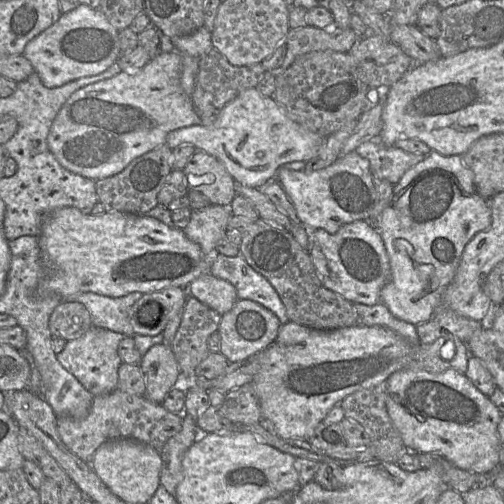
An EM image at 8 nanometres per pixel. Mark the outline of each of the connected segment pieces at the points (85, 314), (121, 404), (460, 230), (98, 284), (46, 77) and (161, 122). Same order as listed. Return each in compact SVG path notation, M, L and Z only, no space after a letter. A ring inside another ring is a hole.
M63 302L52 312L49 329L52 337L71 341L82 337L92 326L88 309L79 302Z
M116 389L111 393L94 396L90 411L83 419L67 416L57 417L57 432L64 445L78 458L87 464L91 464L97 448L108 440L132 439L150 445L157 452L161 452L165 443L182 427L182 414L173 414L167 411L162 404L154 403L145 396L137 396Z
M432 150L428 155L426 155L423 161L408 169L403 174L399 182L394 185L392 196L379 218L378 231L384 242L391 266L391 277L380 291L380 302L385 304L395 317L403 321L410 322L415 325L427 322L442 306L443 294L455 276L465 246L477 232L488 229L490 224L490 200L484 199L477 193L474 184L473 172L465 166L462 160L462 155L443 155Z
M74 207L60 208L44 218L38 242L45 270L39 290L63 298L85 292L121 297L133 292L147 294L169 287L187 289L193 280L209 272L209 260L198 244L190 241L182 230L169 227L145 214L106 211L101 215L93 215L84 214Z
M82 4L61 14L57 22L29 41L22 56L31 63L34 72L46 88L56 88L82 77L100 74L117 62L121 56L118 33L100 9Z
M177 51L161 52L155 58L151 59L142 69L133 72L121 71L117 75L89 84L75 91L61 107L56 117L54 118L50 131L47 137L48 148L59 164L66 170L89 178L95 181L114 176L122 172L134 159L154 150L155 148L167 143L168 134L176 129L188 127L191 125L201 124L201 119L196 113L192 97L187 95L183 90L180 82L181 75L181 54Z

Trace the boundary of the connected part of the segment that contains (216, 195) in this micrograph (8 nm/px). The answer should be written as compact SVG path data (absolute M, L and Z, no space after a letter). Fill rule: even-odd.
M196 151L183 172L188 191L206 196L212 205L230 206L237 195L237 183L221 161L203 151Z

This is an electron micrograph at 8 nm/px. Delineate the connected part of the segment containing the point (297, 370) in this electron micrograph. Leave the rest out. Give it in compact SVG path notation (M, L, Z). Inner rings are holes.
M288 321L280 327L275 340L256 355L258 370L251 384L259 401L262 420L272 423L274 434L283 439L307 441L331 408L340 404L351 393L374 388L394 372L406 367L424 368L432 372L443 372L452 368L465 374L468 358L472 354L467 345L452 334L438 337L428 344L413 345L394 330L381 325L367 326L358 323L331 330L317 330ZM448 341L454 345L451 359L445 359L441 355L441 348Z

